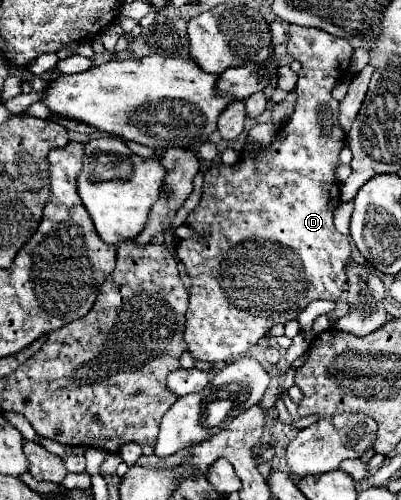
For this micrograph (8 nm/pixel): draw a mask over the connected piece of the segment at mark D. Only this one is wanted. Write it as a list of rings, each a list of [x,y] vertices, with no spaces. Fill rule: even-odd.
[[[289,25],[289,41],[287,41],[287,53],[291,57],[295,57],[303,67],[299,71],[299,83],[297,83],[297,105],[293,115],[289,117],[289,121],[281,127],[279,135],[275,137],[273,143],[269,145],[251,145],[243,149],[239,161],[235,165],[211,165],[205,171],[205,181],[203,181],[203,191],[201,191],[201,201],[199,205],[187,215],[185,225],[201,235],[203,239],[182,239],[177,245],[177,259],[185,265],[185,273],[191,279],[191,289],[189,289],[189,307],[187,307],[187,323],[185,323],[185,341],[187,341],[187,349],[195,359],[201,361],[233,361],[237,357],[241,357],[241,353],[245,353],[249,347],[257,345],[259,339],[265,337],[265,333],[277,325],[277,323],[287,323],[291,319],[297,319],[299,313],[317,299],[329,299],[329,301],[337,301],[343,285],[347,283],[347,273],[345,267],[351,259],[351,239],[347,235],[341,235],[334,225],[334,210],[341,203],[340,187],[335,181],[335,169],[339,167],[339,153],[345,147],[345,131],[343,127],[337,123],[337,115],[339,115],[339,103],[331,97],[331,89],[335,87],[335,77],[339,77],[339,73],[345,71],[345,67],[349,67],[351,55],[353,55],[353,47],[349,47],[349,43],[345,43],[345,39],[329,35],[325,31],[317,31],[313,27],[297,27],[297,25]]]

